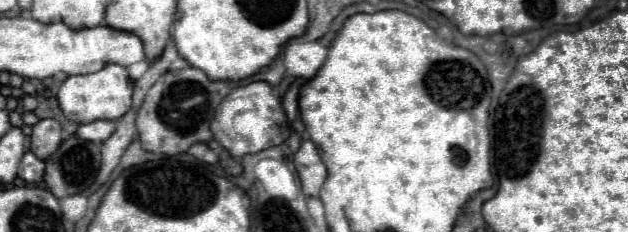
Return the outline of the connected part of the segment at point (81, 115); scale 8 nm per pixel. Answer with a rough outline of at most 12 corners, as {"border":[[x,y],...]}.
{"border":[[127,68],[69,76],[57,92],[77,124],[119,120],[131,108]]}

